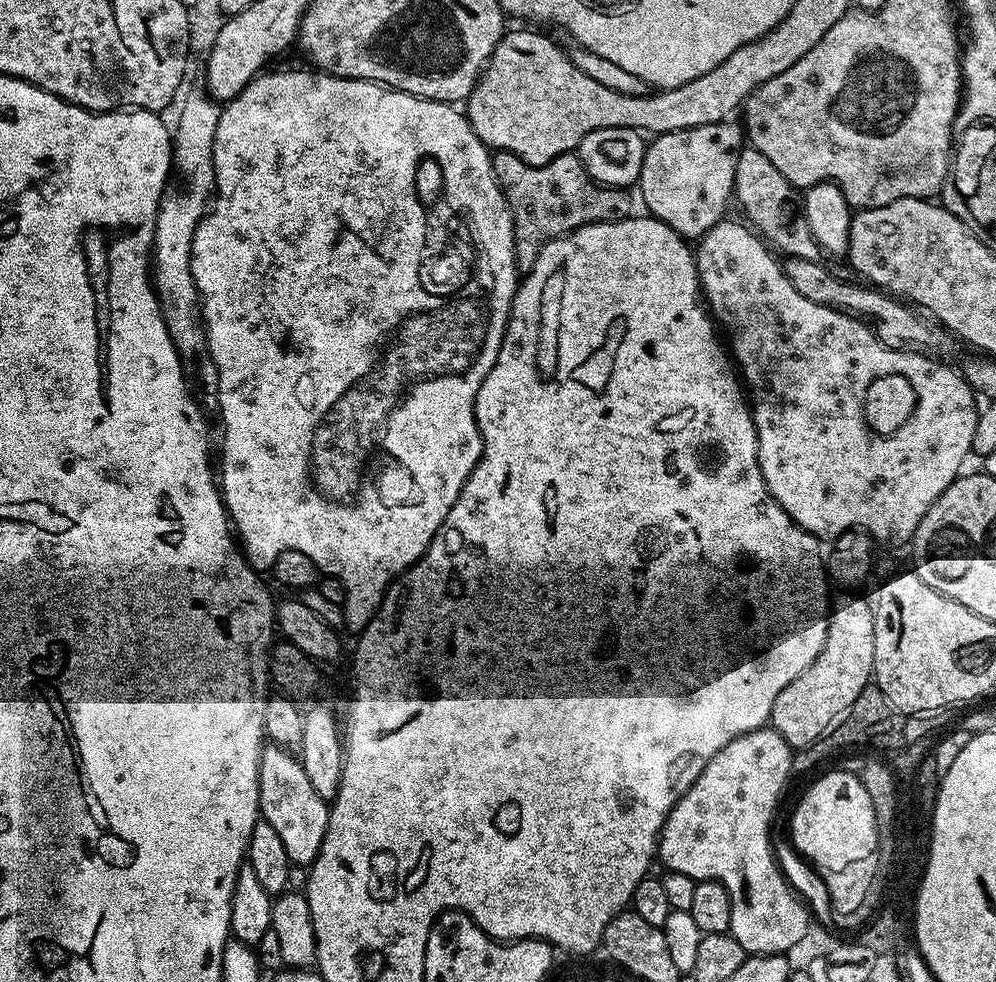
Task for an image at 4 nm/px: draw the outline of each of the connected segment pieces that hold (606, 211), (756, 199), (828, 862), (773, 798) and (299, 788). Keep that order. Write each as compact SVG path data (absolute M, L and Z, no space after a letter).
M492 152L492 169L512 215L516 271L526 274L538 254L552 240L587 224L626 220L633 215L628 188L601 186L593 180L576 152L567 152L549 164L534 166L513 152Z
M745 146L740 150L736 167L734 200L735 203L740 203L740 208L744 211L743 219L777 253L807 260L821 259L820 247L812 241L812 235L806 226L806 218L801 201L798 199L797 189L792 187L789 180L782 174L782 170L777 170L774 162L766 158L766 154L758 154L758 150L754 147Z
M828 772L812 784L812 789L796 804L796 813L792 816L790 840L796 852L811 862L817 869L838 871L847 864L858 863L877 851L874 806L870 795L860 781L859 775L853 772Z
M765 726L742 734L738 738L734 738L734 742L730 742L722 750L718 750L718 754L714 754L714 758L710 758L710 762L706 766L706 770L702 770L702 774L698 774L698 778L690 786L690 790L681 800L677 800L675 806L670 810L670 814L666 818L664 828L660 831L660 839L658 841L658 856L662 861L664 859L664 868L669 872L681 872L686 874L694 881L716 881L721 884L728 892L731 900L732 913L730 914L730 935L744 947L745 953L759 954L762 956L770 956L773 954L791 953L791 948L795 944L800 944L804 940L804 935L808 932L808 920L810 922L810 912L806 907L803 899L794 891L791 884L785 879L784 873L780 869L780 865L774 859L772 837L770 833L774 828L772 823L772 815L776 812L776 807L780 804L780 795L784 792L784 787L788 784L788 776L793 775L792 757L794 749L788 744L782 733L778 733L771 726Z
M268 742L260 751L260 769L258 770L258 790L260 791L260 814L262 819L270 822L286 846L286 854L293 865L310 866L320 853L322 842L328 833L329 801L324 800L310 786L306 770L299 759L289 749L280 748Z

